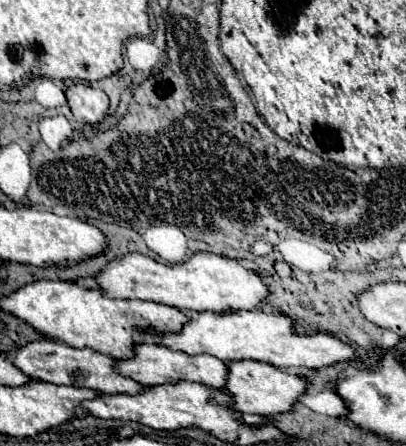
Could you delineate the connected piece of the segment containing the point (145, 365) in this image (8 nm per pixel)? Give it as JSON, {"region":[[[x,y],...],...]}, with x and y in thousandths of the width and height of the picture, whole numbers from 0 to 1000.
{"region":[[[384,769],[340,774],[330,805],[291,809],[291,832],[360,868],[384,868],[384,863],[404,863],[404,859],[429,863],[438,854],[478,854],[478,859],[547,872],[562,854],[562,818],[552,809],[542,809],[532,800],[463,800],[458,791],[424,787],[409,774],[384,774]]]}

